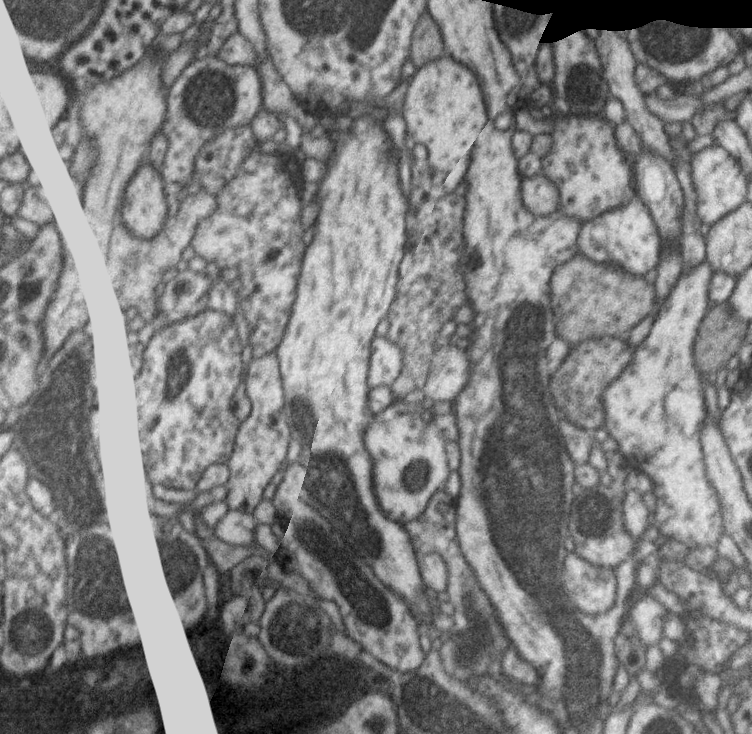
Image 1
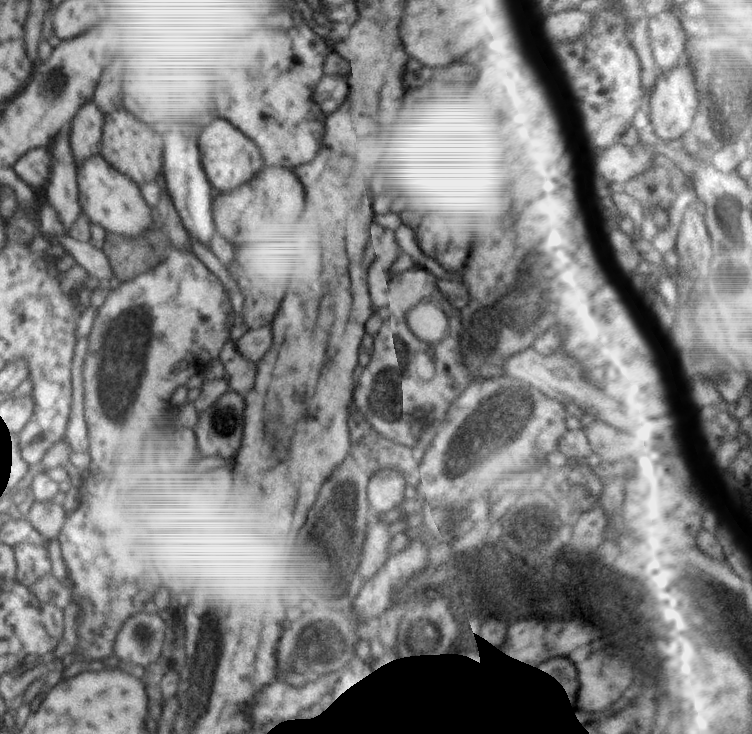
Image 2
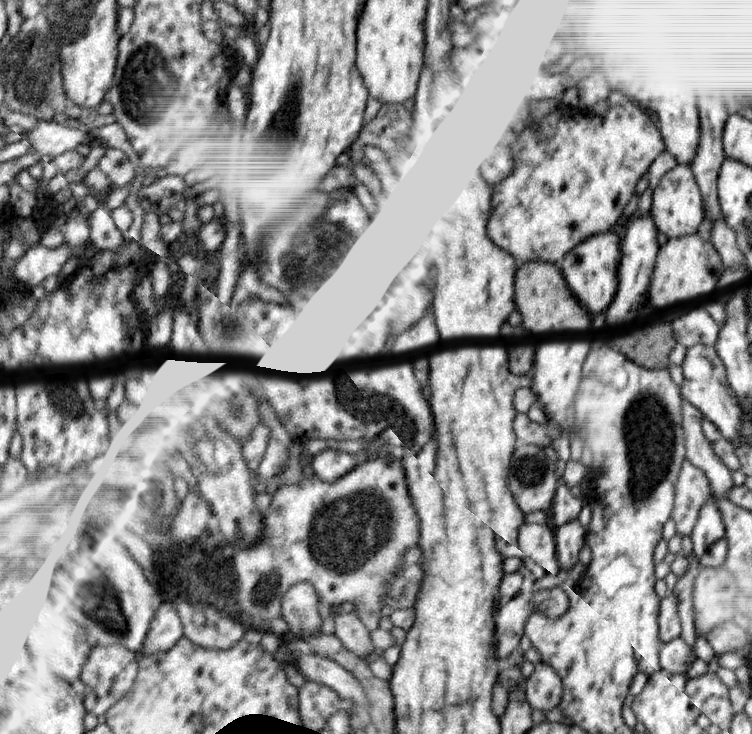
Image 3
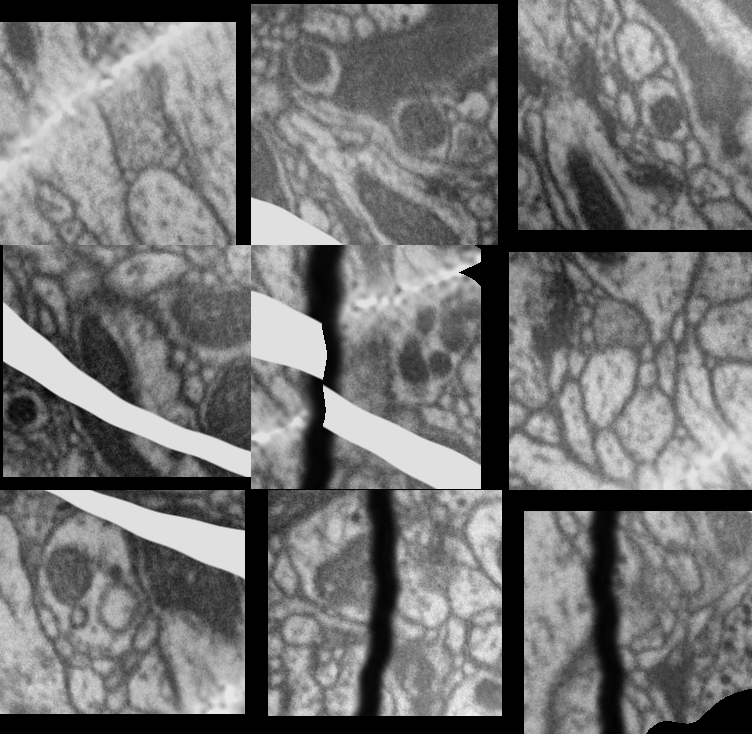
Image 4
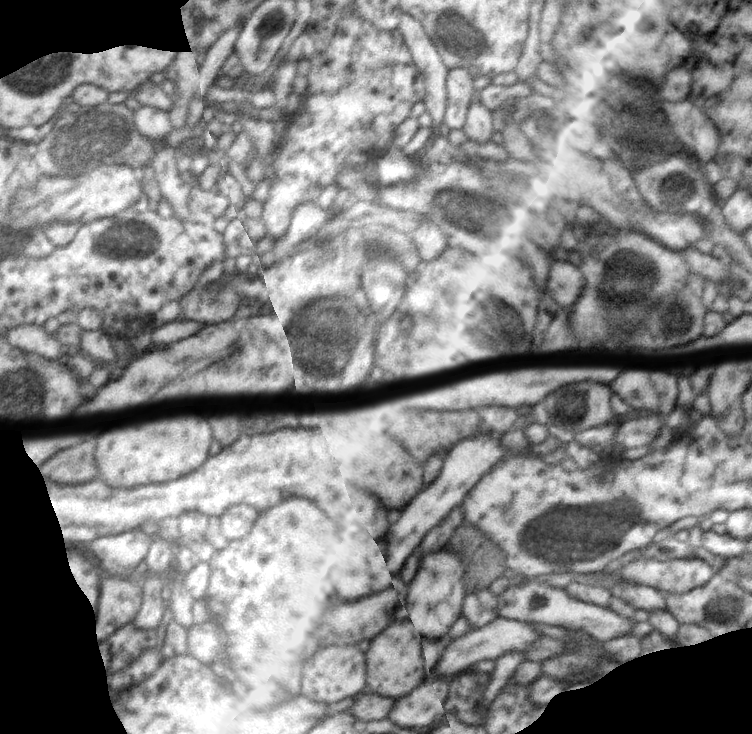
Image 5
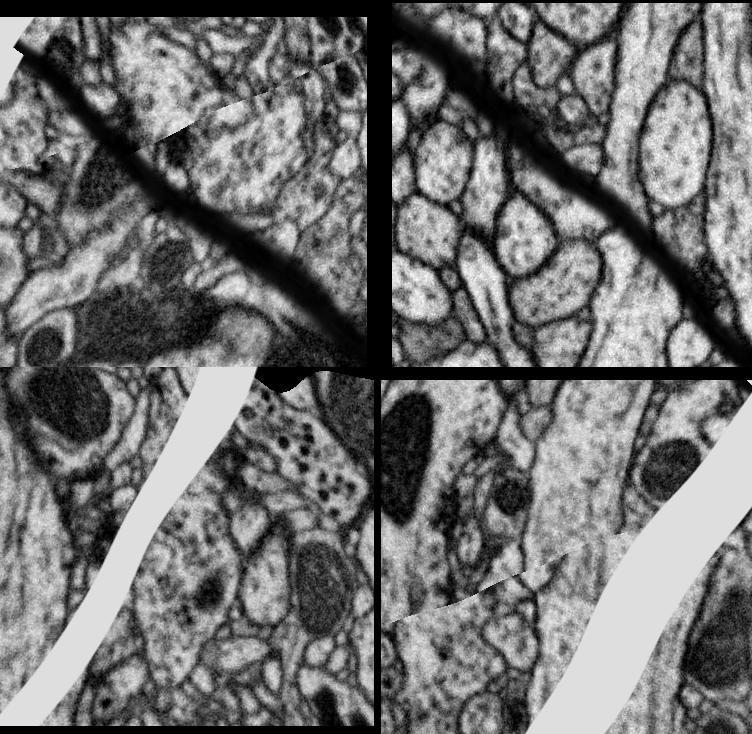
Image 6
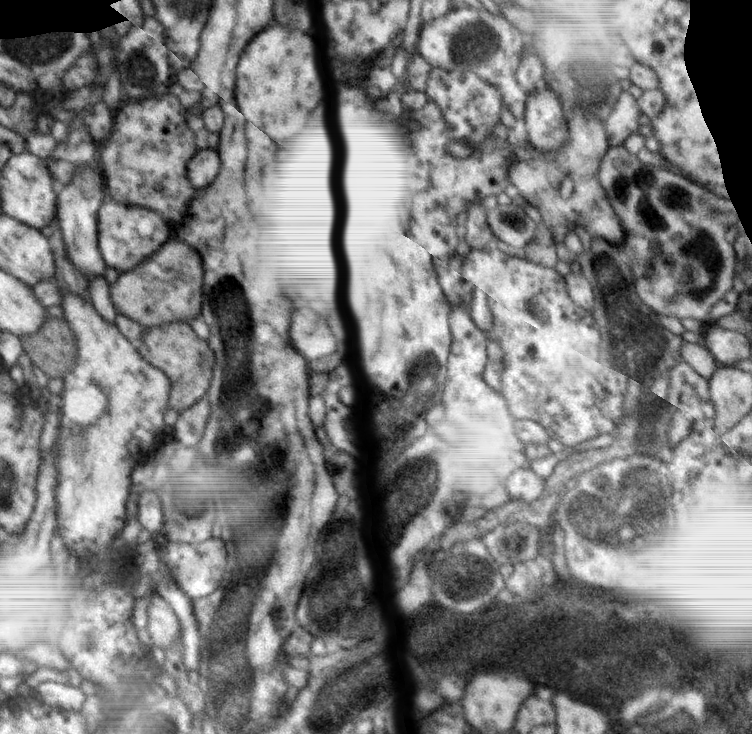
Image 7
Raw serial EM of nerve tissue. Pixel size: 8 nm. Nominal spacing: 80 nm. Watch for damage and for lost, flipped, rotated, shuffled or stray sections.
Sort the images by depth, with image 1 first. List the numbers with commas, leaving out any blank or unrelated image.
1, 7, 4, 2, 6, 5, 3

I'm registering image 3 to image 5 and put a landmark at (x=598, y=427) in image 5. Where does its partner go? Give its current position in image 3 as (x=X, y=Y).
(x=558, y=493)

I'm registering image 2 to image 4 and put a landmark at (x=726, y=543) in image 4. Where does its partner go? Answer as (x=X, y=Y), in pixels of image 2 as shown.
(x=716, y=73)

